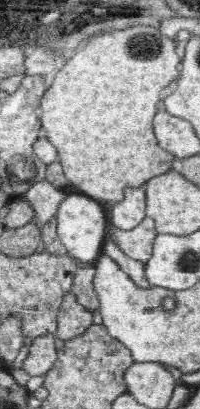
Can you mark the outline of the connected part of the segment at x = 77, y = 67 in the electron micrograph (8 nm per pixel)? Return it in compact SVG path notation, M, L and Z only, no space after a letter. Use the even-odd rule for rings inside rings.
M130 27L92 35L86 45L54 73L54 81L39 103L42 134L58 150L57 161L69 183L94 200L110 205L122 200L124 188L134 188L134 185L144 188L150 177L172 170L171 163L175 158L157 144L153 117L160 109L162 85L167 86L170 79L174 81L178 77L178 55L174 51L176 41L164 35L158 37L156 53L150 57L132 53L124 41L130 41Z

